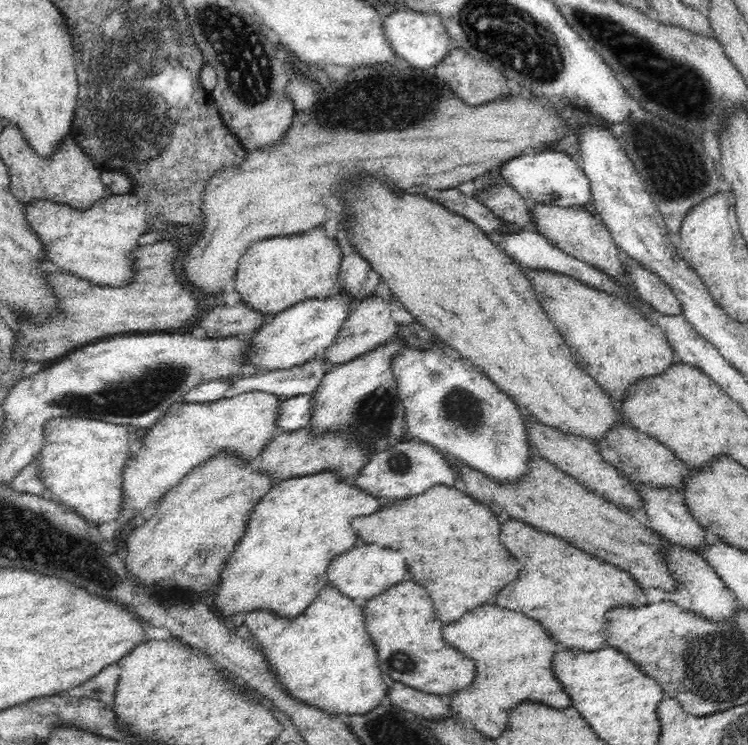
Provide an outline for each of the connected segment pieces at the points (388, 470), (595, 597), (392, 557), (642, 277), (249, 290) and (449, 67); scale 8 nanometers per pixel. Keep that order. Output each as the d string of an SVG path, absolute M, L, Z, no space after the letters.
M409 439L371 455L366 466L360 470L358 478L352 480L352 484L372 496L392 498L392 500L404 500L404 498L418 496L430 486L461 487L458 482L458 473L455 472L454 467L443 453L429 444Z
M515 519L502 524L500 538L522 564L522 572L494 598L494 604L538 620L546 630L550 630L558 644L576 650L600 650L606 644L604 620L610 608L647 604L642 587L630 574L578 550L562 538Z
M378 545L356 546L340 554L330 562L327 571L327 581L334 585L344 596L356 600L370 600L376 594L406 580L406 562L398 550L392 550Z
M628 262L628 277L634 281L638 295L656 311L666 316L683 314L681 302L672 289L653 272L646 270L639 262Z
M323 225L303 233L265 238L250 246L239 260L235 290L251 310L270 318L299 302L334 294L341 260L338 242L326 234Z
M451 48L446 58L436 66L435 74L438 75L457 96L470 106L478 106L484 102L492 102L496 98L504 98L510 94L510 88L506 85L508 79L500 71L489 66L481 59L473 58L464 49Z

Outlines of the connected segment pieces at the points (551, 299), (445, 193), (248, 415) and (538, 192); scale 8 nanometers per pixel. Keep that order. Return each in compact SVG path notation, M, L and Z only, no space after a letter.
M526 268L524 272L533 284L539 304L563 336L577 363L614 400L622 401L628 386L632 386L638 378L662 374L674 362L674 349L668 342L664 330L654 325L648 317L624 298L615 297L557 271Z
M450 188L434 192L434 199L440 202L446 210L452 210L454 214L460 214L466 220L474 223L480 230L485 233L514 233L519 231L514 224L505 222L488 210L479 199L464 195L458 188Z
M254 391L242 393L232 398L221 398L216 402L178 402L176 412L174 412L174 414L170 414L170 416L163 415L154 424L152 424L152 426L148 428L148 432L146 432L144 440L142 440L140 452L138 452L138 454L134 454L134 456L130 454L130 458L126 460L126 464L124 464L124 467L122 468L122 500L124 500L122 504L124 504L124 508L130 508L134 514L138 514L140 516L140 512L142 512L142 510L144 510L144 508L152 502L152 500L160 500L160 498L162 498L162 496L164 496L170 488L178 484L178 480L182 480L190 471L196 469L198 465L202 464L202 462L208 461L209 458L216 456L218 453L234 453L234 456L240 457L244 461L257 462L258 456L260 452L262 452L262 448L266 446L266 444L270 442L274 436L280 433L278 431L278 425L276 425L276 420L278 420L278 410L280 410L281 400L282 399L276 395L262 391Z
M546 150L538 154L522 154L518 158L508 160L504 168L498 168L498 172L522 198L535 202L553 203L554 206L562 207L582 207L592 200L589 178L581 170L579 161L568 156L566 152Z

